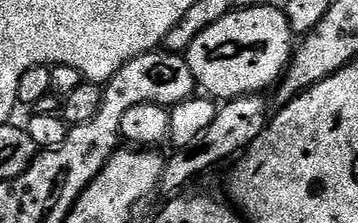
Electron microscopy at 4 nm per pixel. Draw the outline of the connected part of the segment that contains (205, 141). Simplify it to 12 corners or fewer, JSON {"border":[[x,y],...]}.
{"border":[[263,94],[217,106],[190,145],[167,156],[159,190],[248,150],[270,122]]}

